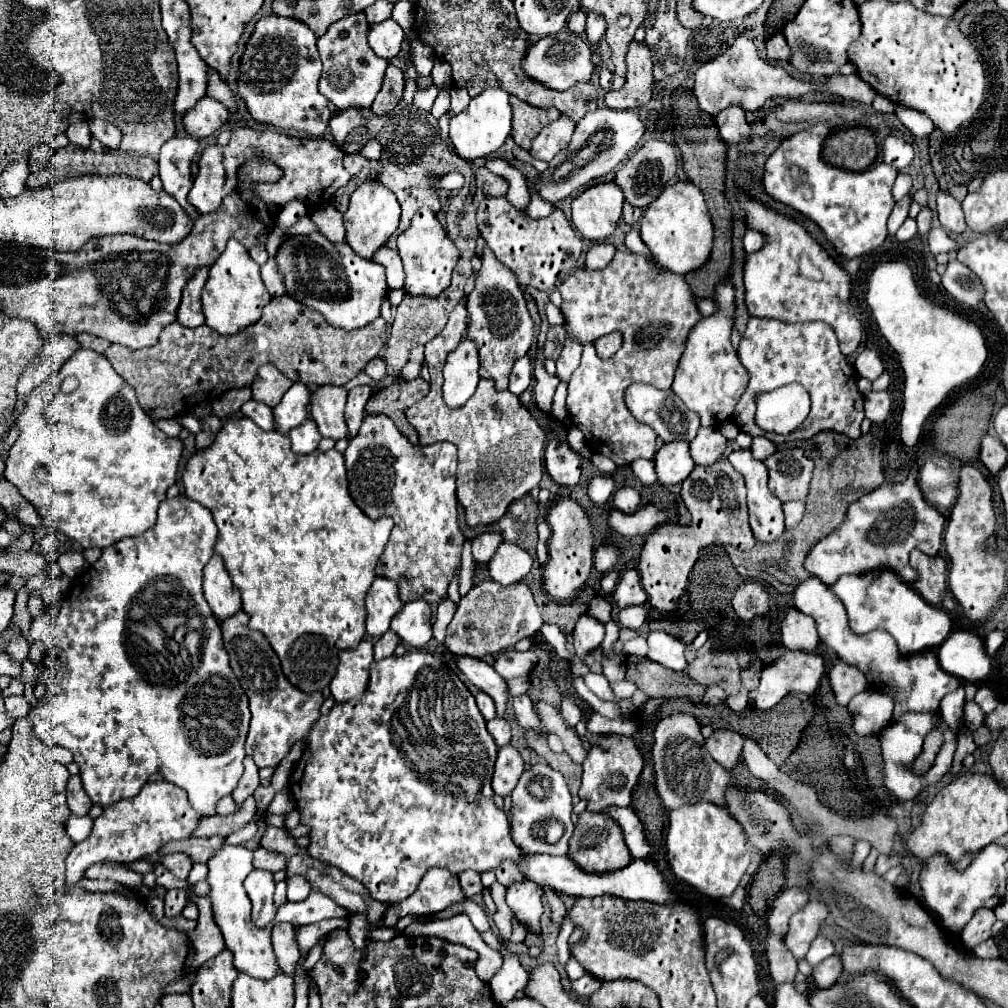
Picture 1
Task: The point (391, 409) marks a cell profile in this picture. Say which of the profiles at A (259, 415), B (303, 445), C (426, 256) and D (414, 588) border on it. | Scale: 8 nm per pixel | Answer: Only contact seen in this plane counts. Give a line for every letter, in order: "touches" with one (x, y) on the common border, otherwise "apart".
A: apart
B: apart
C: apart
D: touches (394, 425)

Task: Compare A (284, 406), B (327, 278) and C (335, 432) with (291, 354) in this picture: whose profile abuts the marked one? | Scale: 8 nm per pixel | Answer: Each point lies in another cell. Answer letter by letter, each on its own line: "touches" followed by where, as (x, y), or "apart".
A: touches (300, 383)
B: touches (326, 318)
C: touches (331, 384)

